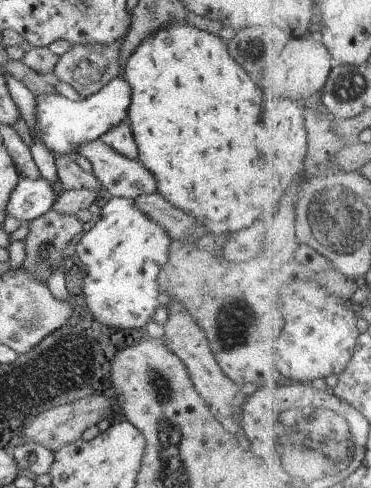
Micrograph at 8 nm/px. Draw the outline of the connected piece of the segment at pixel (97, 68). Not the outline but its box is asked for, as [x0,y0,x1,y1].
[51,42,121,98]

